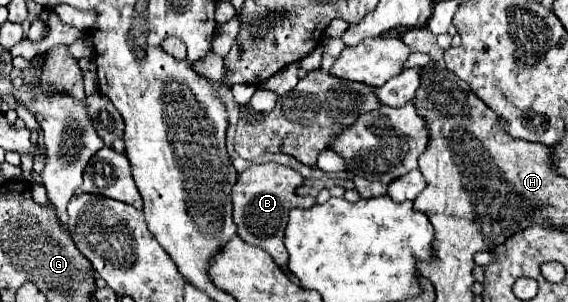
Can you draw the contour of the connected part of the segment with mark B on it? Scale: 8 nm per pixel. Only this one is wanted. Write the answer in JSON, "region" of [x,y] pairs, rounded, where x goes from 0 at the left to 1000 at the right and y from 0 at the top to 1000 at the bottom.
{"region":[[[489,540],[444,546],[430,573],[419,579],[415,613],[408,619],[408,672],[412,672],[412,738],[419,752],[419,778],[437,805],[461,818],[479,844],[486,877],[504,884],[507,831],[500,818],[500,758],[507,738],[507,699],[518,685],[549,685],[556,666],[546,646],[525,646],[525,619],[535,606],[535,586]]]}

